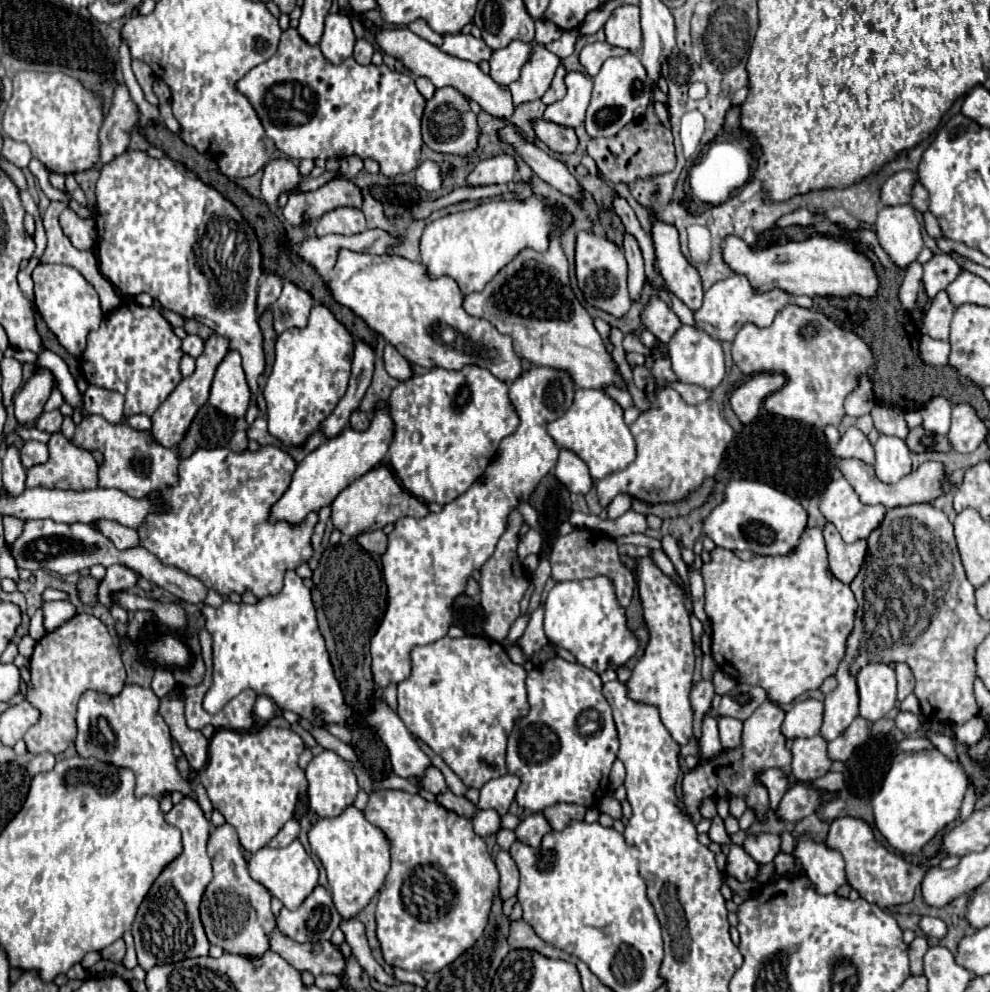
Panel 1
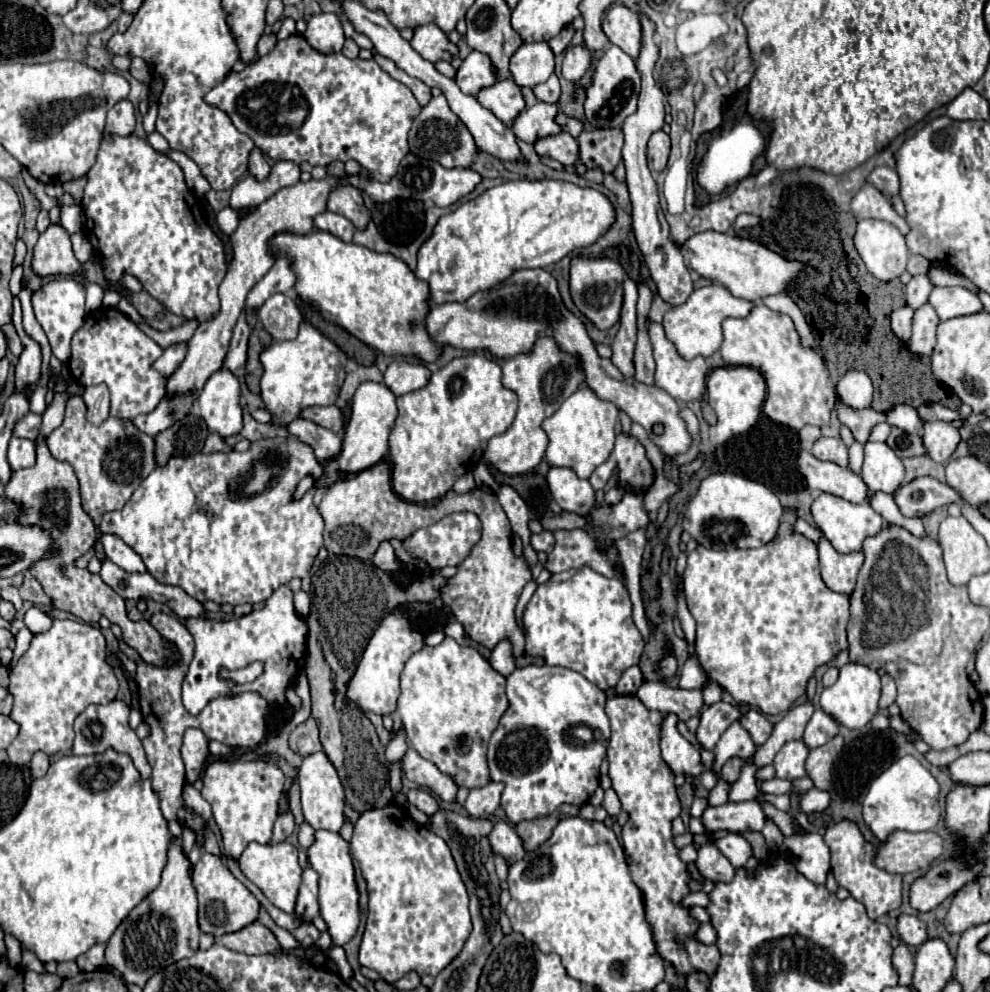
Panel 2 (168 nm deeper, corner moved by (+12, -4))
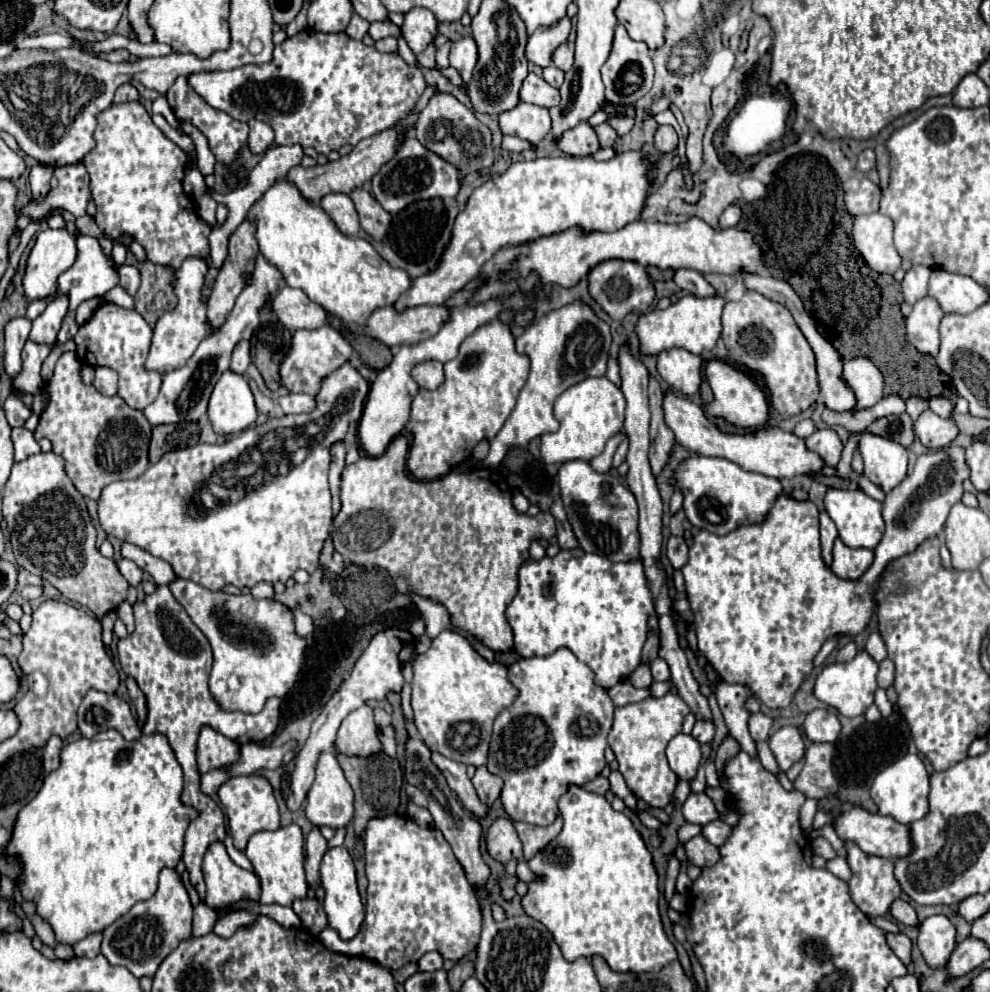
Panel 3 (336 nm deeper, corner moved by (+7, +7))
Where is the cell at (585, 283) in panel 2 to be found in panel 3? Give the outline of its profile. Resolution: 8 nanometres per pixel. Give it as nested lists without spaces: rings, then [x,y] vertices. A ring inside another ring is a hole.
[[[605,260],[593,266],[587,274],[589,282],[589,294],[591,298],[601,306],[601,310],[613,318],[613,320],[623,320],[629,312],[633,310],[645,310],[651,306],[655,298],[653,284],[647,278],[647,272],[641,264],[629,262],[629,260]]]

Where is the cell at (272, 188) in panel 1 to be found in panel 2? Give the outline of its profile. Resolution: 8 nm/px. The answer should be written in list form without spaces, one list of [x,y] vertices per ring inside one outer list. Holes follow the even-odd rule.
[[[254,147],[254,151],[248,157],[248,171],[256,177],[256,179],[266,179],[270,173],[270,163],[266,161],[266,157],[262,155],[262,151],[258,147]]]

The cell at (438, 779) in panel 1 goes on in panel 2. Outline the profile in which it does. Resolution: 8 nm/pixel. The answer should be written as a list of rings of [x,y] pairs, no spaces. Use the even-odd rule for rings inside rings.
[[[412,789],[412,791],[408,791],[406,797],[408,797],[408,803],[416,805],[426,815],[432,815],[434,811],[438,811],[438,805],[432,799],[432,795],[426,793],[426,791],[422,791],[422,789]]]

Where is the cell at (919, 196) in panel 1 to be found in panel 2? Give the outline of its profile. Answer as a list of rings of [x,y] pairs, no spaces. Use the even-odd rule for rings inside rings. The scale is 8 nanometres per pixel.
[[[876,167],[870,171],[870,175],[866,177],[866,181],[870,185],[874,185],[876,189],[880,189],[886,197],[892,197],[892,195],[898,195],[898,187],[900,187],[900,181],[898,181],[898,175],[892,167]]]

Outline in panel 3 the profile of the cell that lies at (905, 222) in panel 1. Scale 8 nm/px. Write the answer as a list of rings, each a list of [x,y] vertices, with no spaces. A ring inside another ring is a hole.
[[[881,212],[857,216],[853,244],[871,270],[895,274],[901,268],[901,256],[893,244],[893,220],[889,216]]]

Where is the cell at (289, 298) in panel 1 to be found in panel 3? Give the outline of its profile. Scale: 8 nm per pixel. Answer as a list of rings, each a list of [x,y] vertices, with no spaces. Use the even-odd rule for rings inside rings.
[[[283,286],[275,294],[271,304],[279,322],[291,332],[301,328],[319,328],[325,324],[327,318],[327,312],[321,306],[317,306],[301,290],[291,286]]]

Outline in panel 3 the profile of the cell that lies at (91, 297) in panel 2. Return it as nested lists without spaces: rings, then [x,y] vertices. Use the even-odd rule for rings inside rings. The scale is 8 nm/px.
[[[45,228],[37,234],[37,242],[29,254],[23,276],[25,296],[29,300],[43,298],[57,290],[57,276],[77,260],[75,236],[67,228]]]

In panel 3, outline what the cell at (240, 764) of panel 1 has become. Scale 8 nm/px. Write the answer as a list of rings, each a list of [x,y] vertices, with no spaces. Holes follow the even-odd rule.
[[[249,774],[249,776],[231,776],[227,782],[221,784],[217,790],[221,804],[225,806],[227,818],[229,818],[229,832],[233,836],[233,844],[237,850],[245,850],[247,840],[251,834],[259,830],[277,830],[279,828],[279,806],[273,796],[271,782],[261,774]]]

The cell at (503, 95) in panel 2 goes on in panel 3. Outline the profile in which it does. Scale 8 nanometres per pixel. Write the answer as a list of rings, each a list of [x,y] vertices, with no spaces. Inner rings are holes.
[[[533,72],[527,74],[527,78],[523,80],[521,84],[521,90],[519,90],[519,100],[523,102],[531,102],[535,106],[545,106],[545,108],[551,108],[551,106],[557,106],[561,96],[559,96],[559,90],[549,86],[543,78],[535,76]]]

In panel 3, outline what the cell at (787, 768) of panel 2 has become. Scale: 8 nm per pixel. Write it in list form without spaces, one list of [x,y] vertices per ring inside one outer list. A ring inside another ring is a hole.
[[[785,726],[771,734],[769,748],[773,750],[779,768],[787,772],[795,762],[799,762],[805,754],[805,740],[803,734],[795,726]]]

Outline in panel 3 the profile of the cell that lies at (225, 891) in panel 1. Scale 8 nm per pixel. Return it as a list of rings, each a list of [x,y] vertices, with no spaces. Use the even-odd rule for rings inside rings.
[[[213,842],[203,858],[203,878],[207,886],[205,902],[213,910],[227,908],[241,900],[259,900],[259,878],[239,868],[227,854],[223,842]]]

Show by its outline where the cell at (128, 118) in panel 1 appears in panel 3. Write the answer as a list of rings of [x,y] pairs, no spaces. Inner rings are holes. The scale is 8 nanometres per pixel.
[[[125,84],[125,86],[119,86],[117,88],[117,94],[115,94],[115,104],[123,104],[123,102],[137,102],[139,100],[139,92],[135,90],[135,86],[131,84]]]

